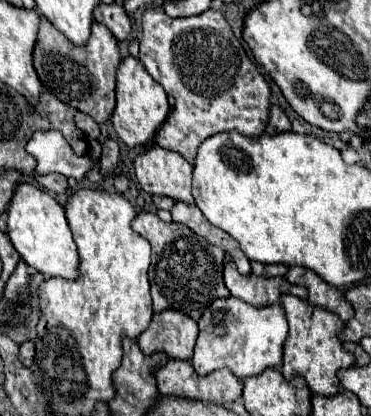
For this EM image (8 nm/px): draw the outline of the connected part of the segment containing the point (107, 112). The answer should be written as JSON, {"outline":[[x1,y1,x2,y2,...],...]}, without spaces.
{"outline":[[41,18,39,40,35,44,33,58,35,58,33,60,35,70,41,78,41,82,59,100,63,100,65,104,69,104,73,108,79,108,81,112,89,114,99,124,107,122,113,116,115,104,117,104,115,74,117,74,117,68,123,58,119,54,117,40,111,36,111,32,105,26,95,22,87,46,79,48,79,46,71,44,53,24,49,24,47,18]]}

